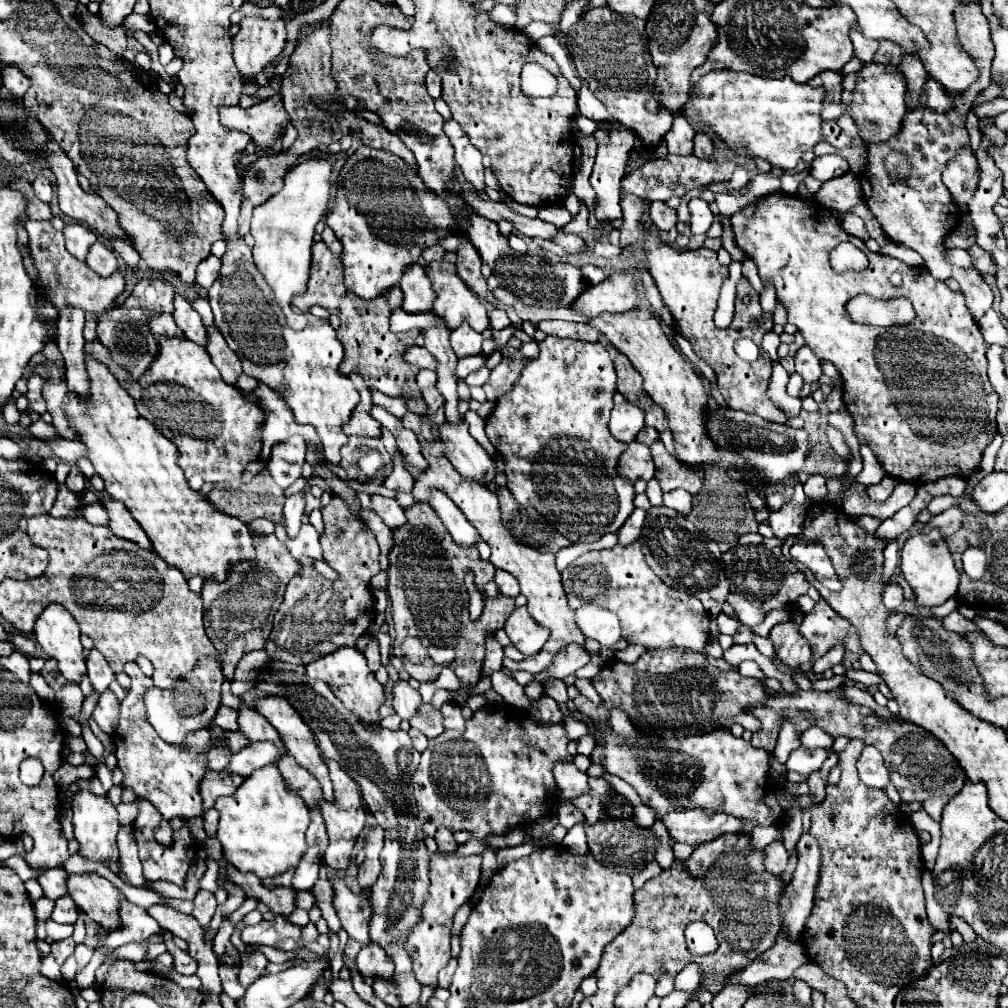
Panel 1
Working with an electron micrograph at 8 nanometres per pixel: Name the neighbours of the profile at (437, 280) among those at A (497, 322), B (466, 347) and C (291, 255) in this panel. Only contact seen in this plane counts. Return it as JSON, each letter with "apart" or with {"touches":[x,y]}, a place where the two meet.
{"A":{"touches":[488,317]},"B":{"touches":[469,326]},"C":"apart"}

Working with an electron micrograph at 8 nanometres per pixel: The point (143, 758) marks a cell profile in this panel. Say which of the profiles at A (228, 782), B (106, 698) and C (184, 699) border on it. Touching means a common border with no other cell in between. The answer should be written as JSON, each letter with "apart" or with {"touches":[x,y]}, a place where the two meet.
{"A":{"touches":[200,790]},"B":{"touches":[119,718]},"C":{"touches":[157,732]}}

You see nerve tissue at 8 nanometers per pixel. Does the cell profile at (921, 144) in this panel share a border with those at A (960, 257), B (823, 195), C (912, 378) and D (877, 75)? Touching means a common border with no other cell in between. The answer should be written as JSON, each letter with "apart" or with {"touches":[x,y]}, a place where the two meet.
{"A":{"touches":[956,265]},"B":{"touches":[861,189]},"C":{"touches":[966,307]},"D":{"touches":[892,134]}}

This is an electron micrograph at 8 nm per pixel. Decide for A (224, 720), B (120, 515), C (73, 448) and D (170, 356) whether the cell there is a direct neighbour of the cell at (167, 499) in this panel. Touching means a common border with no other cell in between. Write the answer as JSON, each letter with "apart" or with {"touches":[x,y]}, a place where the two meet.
{"A":"apart","B":{"touches":[136,520]},"C":{"touches":[77,440]},"D":{"touches":[139,413]}}

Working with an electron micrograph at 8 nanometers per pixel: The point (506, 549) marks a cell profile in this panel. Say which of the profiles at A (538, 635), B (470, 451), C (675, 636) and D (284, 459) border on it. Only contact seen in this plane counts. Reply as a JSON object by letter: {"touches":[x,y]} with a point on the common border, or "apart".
{"A":{"touches":[539,624]},"B":{"touches":[453,465]},"C":{"touches":[565,593]},"D":"apart"}

